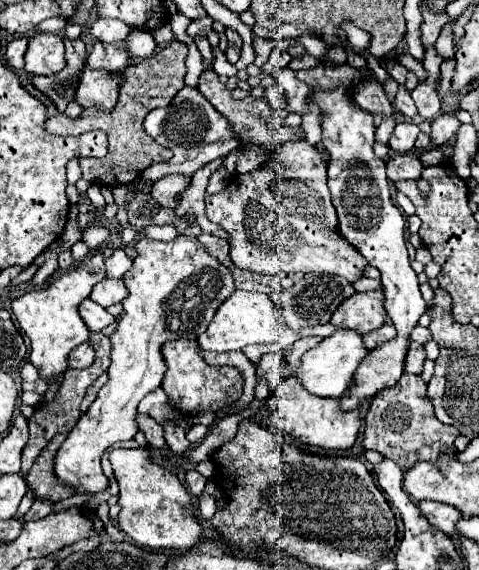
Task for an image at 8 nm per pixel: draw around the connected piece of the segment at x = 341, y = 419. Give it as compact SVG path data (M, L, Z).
M287 377L267 400L267 407L271 409L269 423L278 430L281 435L293 435L301 441L323 447L323 449L349 449L357 433L361 429L361 409L345 411L341 407L341 399L337 397L317 397L303 389L297 377Z

